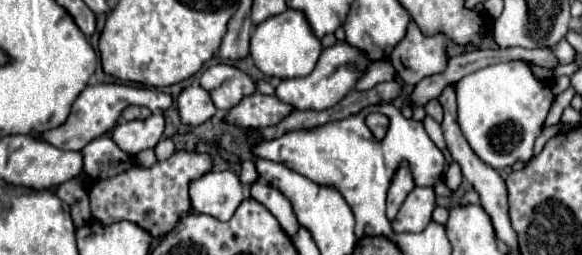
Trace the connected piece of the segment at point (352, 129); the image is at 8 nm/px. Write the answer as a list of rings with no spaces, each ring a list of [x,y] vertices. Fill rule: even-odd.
[[[392,103],[372,105],[356,115],[350,115],[340,121],[330,121],[320,127],[288,131],[276,139],[258,139],[252,145],[252,155],[282,163],[288,169],[312,179],[314,183],[334,185],[354,213],[358,239],[362,239],[364,235],[382,235],[390,239],[394,235],[390,221],[384,215],[384,207],[388,185],[402,159],[410,163],[412,173],[418,177],[416,185],[420,187],[434,185],[438,179],[442,179],[444,169],[444,155],[430,141],[428,133],[424,131],[424,125],[420,121],[406,119]],[[374,111],[384,113],[390,119],[390,127],[384,141],[376,141],[366,127],[366,115]]]

